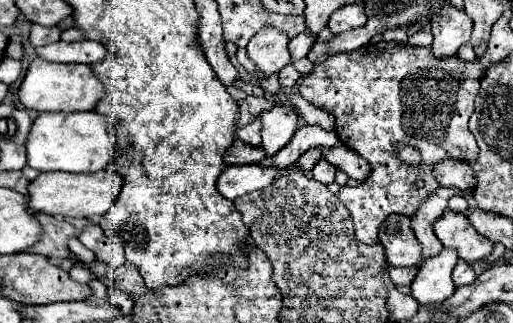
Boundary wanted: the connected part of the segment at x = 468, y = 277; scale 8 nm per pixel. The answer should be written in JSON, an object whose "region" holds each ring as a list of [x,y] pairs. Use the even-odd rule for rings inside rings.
{"region":[[[459,261],[457,267],[453,269],[453,283],[455,283],[457,287],[461,287],[461,285],[469,285],[469,283],[473,283],[473,281],[475,281],[475,271],[473,271],[471,263]]]}

